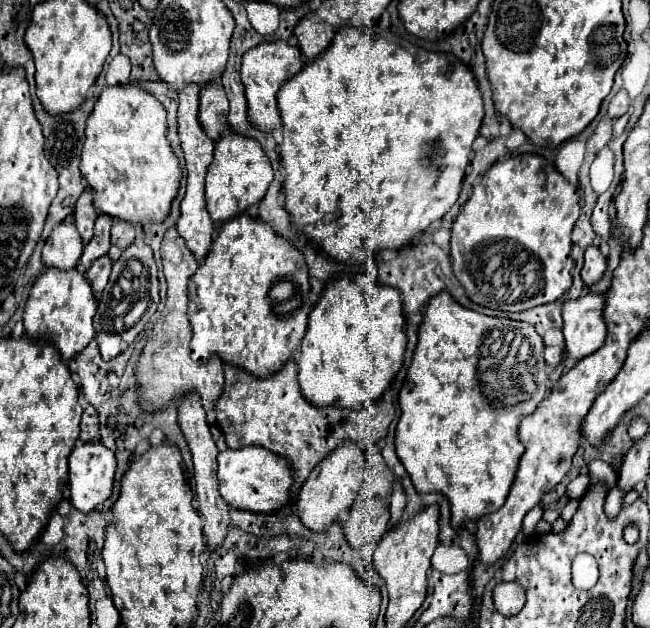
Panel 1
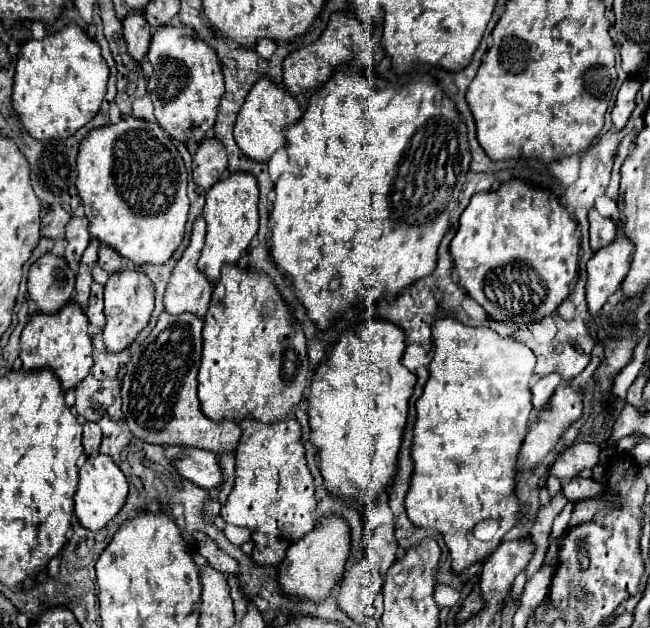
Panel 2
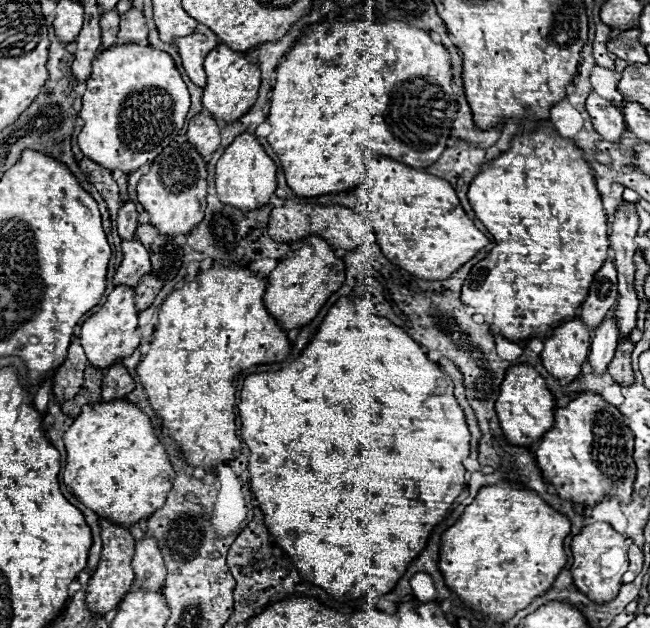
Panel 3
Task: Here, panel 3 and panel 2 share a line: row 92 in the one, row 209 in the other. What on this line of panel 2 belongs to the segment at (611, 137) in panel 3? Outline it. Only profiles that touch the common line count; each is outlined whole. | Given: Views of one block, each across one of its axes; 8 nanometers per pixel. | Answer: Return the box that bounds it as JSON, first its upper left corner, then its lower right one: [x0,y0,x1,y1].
[588,208,616,252]

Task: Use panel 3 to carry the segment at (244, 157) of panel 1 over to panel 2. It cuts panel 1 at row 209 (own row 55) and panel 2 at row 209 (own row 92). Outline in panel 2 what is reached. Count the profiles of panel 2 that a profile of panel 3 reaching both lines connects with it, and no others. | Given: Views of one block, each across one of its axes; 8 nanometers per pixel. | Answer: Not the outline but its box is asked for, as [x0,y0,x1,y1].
[198,172,258,284]

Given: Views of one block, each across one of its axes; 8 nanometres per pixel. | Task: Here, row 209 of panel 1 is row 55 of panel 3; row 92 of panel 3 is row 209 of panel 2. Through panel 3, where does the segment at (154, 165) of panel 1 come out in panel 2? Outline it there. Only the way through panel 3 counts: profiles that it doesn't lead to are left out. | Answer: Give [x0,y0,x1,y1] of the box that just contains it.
[76,116,190,266]

